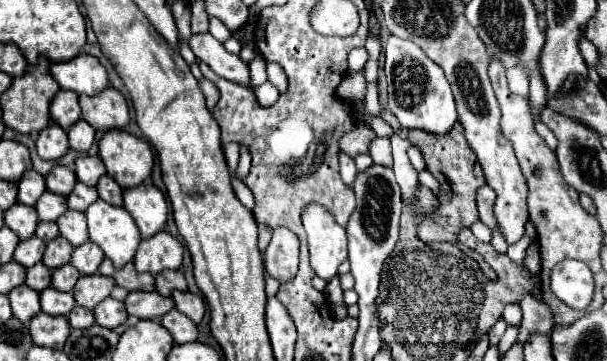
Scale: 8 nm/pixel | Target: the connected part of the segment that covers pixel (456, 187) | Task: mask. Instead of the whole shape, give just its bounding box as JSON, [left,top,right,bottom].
[408,123,486,243]

